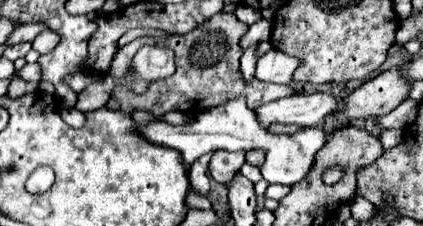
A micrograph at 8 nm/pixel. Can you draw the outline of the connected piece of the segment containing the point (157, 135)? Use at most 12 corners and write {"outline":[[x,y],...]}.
{"outline":[[243,98],[187,126],[135,124],[189,166],[215,148],[263,150],[263,178],[293,186],[327,144],[321,128],[269,132]]}

